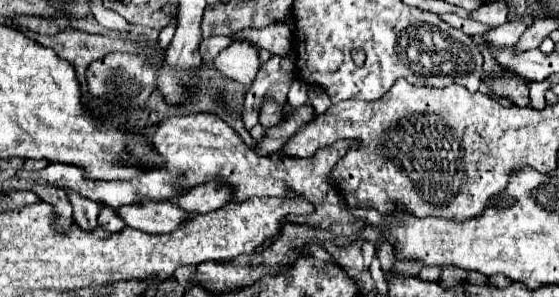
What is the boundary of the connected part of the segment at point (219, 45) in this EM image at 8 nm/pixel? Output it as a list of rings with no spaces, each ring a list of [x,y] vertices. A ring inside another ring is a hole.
[[[212,36],[207,39],[202,39],[199,52],[204,60],[213,60],[219,55],[221,50],[225,49],[233,41],[232,36]]]

